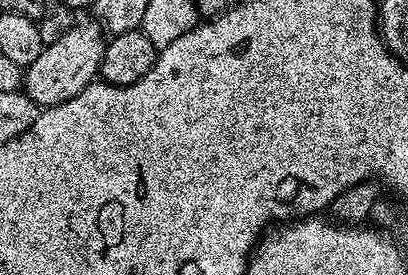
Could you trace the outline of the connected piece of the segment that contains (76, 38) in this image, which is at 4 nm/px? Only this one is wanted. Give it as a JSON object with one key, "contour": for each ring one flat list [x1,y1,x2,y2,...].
{"contour":[[78,21,70,26,63,36,59,36,59,40,44,47,41,55,24,67,23,93,38,108,63,104,71,100,71,96,79,96,79,92,83,92,83,88,90,86,100,75,107,34,100,22,88,21]]}

